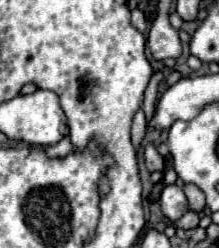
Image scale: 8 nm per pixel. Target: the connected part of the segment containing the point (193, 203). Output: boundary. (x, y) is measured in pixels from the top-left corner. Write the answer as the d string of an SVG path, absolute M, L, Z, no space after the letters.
M185 184L183 190L185 190L185 196L189 200L189 208L195 212L203 210L203 192L195 184Z

